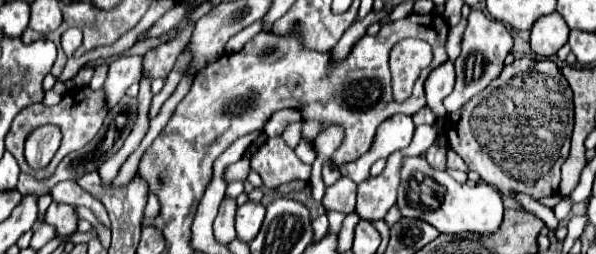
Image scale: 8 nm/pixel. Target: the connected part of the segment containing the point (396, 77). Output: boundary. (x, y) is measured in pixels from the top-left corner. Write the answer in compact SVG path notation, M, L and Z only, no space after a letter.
M401 40L391 52L393 99L403 102L411 96L421 71L431 63L431 46L421 40Z

